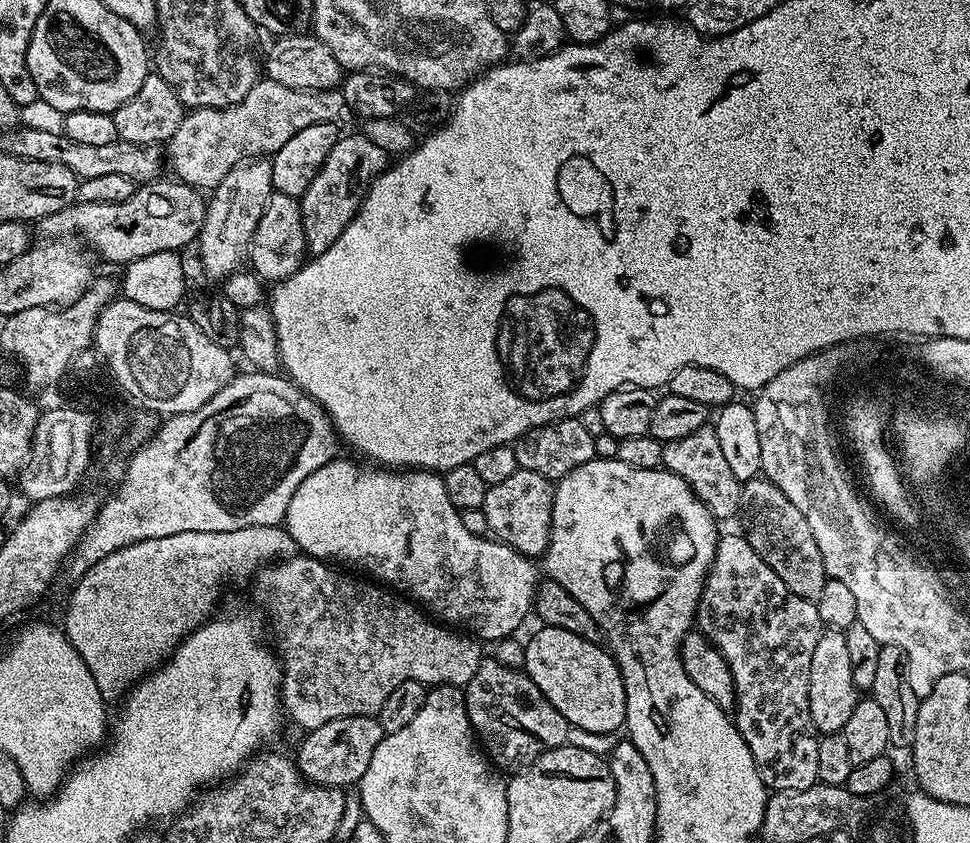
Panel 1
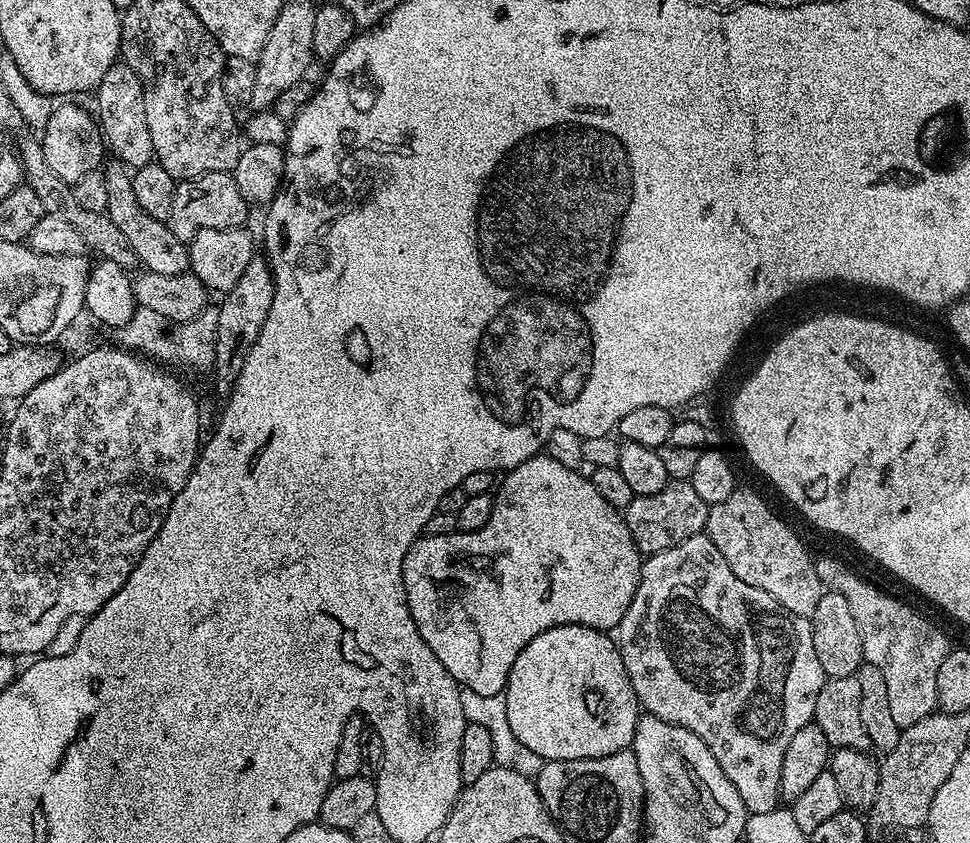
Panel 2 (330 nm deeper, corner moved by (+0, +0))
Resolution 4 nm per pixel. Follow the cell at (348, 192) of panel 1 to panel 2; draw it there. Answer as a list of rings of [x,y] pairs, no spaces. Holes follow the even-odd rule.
[[[252,259],[250,266],[246,266],[246,271],[242,273],[242,278],[234,282],[229,292],[223,293],[221,300],[224,301],[219,301],[218,304],[218,338],[214,346],[216,362],[211,375],[213,374],[212,380],[216,383],[217,394],[224,398],[231,392],[258,334],[262,334],[266,314],[270,314],[270,306],[274,302],[274,278],[267,259]]]

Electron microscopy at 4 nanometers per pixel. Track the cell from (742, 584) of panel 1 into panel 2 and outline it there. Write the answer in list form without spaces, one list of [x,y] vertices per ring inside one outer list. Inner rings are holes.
[[[701,534],[686,538],[686,542],[678,542],[678,546],[656,552],[641,563],[640,581],[634,590],[634,598],[630,606],[626,606],[626,614],[622,614],[622,622],[614,629],[614,639],[622,654],[626,674],[630,674],[630,686],[634,686],[634,694],[641,709],[647,715],[662,718],[662,722],[670,722],[698,734],[698,738],[702,738],[702,742],[710,746],[710,754],[718,758],[718,766],[722,766],[734,790],[738,790],[738,798],[742,798],[749,813],[766,814],[777,808],[781,803],[780,779],[782,758],[786,758],[786,746],[790,746],[790,738],[794,738],[794,734],[798,734],[802,726],[813,723],[818,694],[826,679],[822,666],[818,663],[818,654],[814,654],[811,619],[790,614],[781,604],[774,602],[774,598],[766,594],[766,590],[758,590],[758,586],[749,586],[747,582],[742,582],[742,578],[738,578],[738,574],[730,570],[730,562],[722,558],[718,546],[714,546],[707,534]]]

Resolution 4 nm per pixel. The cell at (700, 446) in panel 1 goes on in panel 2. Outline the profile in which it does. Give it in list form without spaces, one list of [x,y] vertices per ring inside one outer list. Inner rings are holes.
[[[688,480],[670,482],[658,494],[636,496],[622,515],[630,534],[634,538],[636,548],[645,557],[666,550],[670,546],[678,546],[678,542],[686,542],[686,538],[701,535],[708,527],[709,505],[698,498],[698,493]]]

